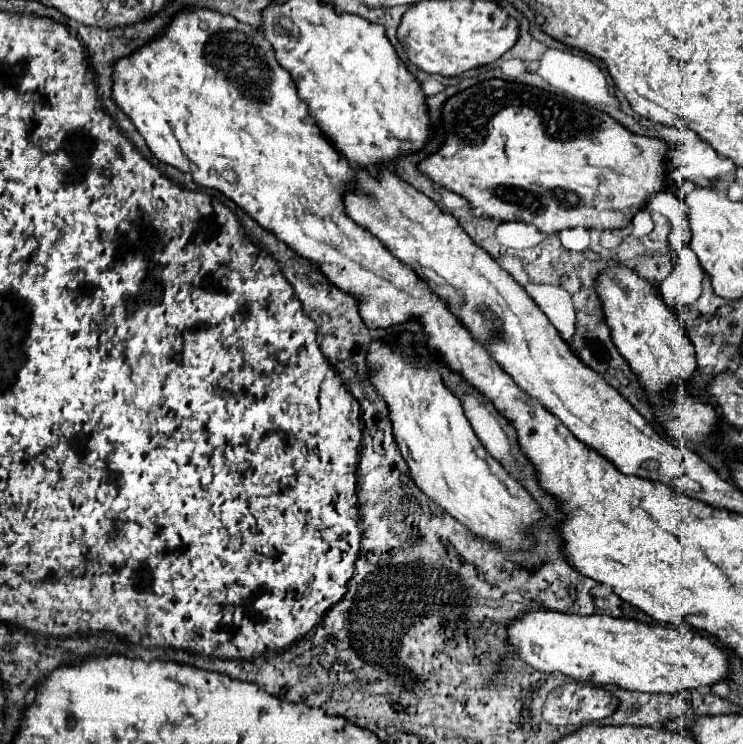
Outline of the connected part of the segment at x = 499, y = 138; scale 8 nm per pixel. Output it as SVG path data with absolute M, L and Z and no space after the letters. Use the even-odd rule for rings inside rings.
M487 79L483 83L477 83L473 87L467 87L465 91L455 93L453 97L447 99L447 103L441 109L441 123L445 127L445 143L431 155L427 155L421 163L419 163L419 171L423 175L427 175L433 183L465 197L469 201L469 205L473 209L481 209L485 211L487 217L499 217L501 221L523 221L529 225L535 225L541 233L545 235L553 235L559 233L561 229L571 229L571 227L585 227L585 229L617 229L617 227L625 227L631 217L643 209L645 201L649 195L657 193L663 189L663 181L665 181L665 151L667 145L659 139L653 137L643 137L643 135L635 135L631 131L627 131L623 125L619 125L615 119L611 119L609 115L587 107L585 103L579 101L569 101L565 97L559 97L555 93L547 93L543 89L537 87L527 87L521 83L511 83L511 81L503 81L503 79Z

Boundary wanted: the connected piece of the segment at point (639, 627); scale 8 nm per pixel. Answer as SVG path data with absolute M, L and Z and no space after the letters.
M527 611L507 625L507 645L535 671L563 673L575 681L617 685L629 691L679 693L727 677L727 655L707 637L611 615Z

